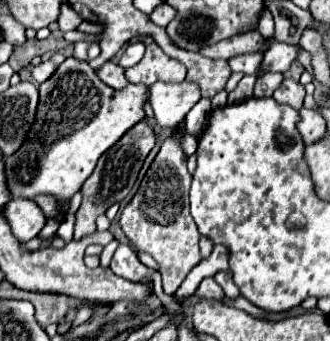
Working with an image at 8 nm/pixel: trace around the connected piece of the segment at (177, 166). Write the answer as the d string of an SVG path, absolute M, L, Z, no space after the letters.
M178 134L164 140L156 160L152 162L148 174L140 182L136 196L126 204L120 214L120 226L128 236L132 248L148 252L160 266L162 286L168 296L172 296L188 272L212 252L212 242L202 236L188 212L188 188L192 176L186 170L186 156L180 148Z

